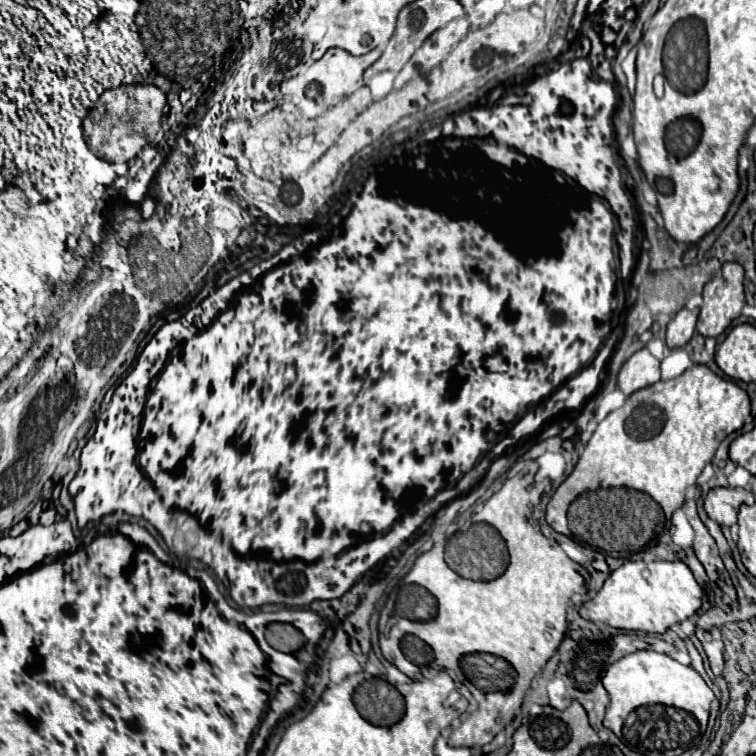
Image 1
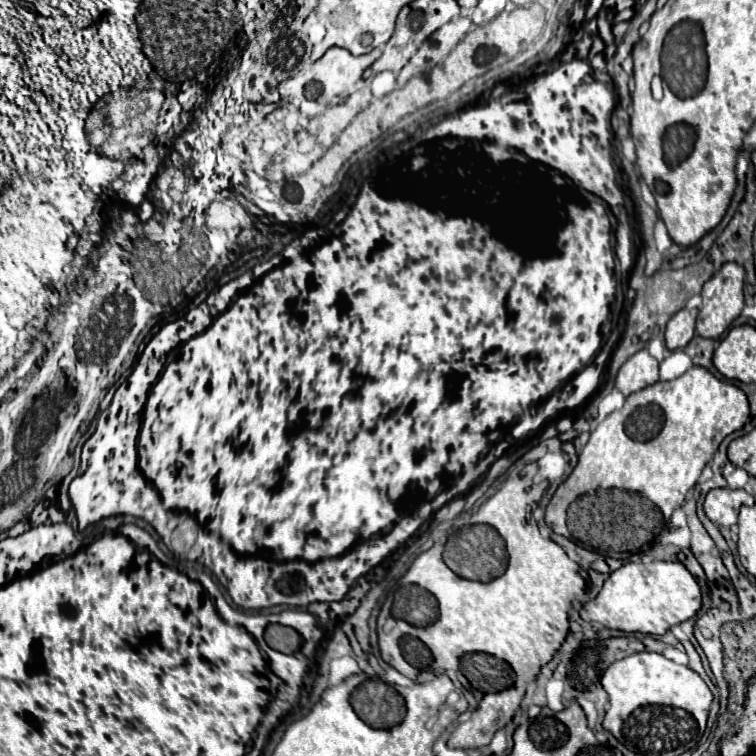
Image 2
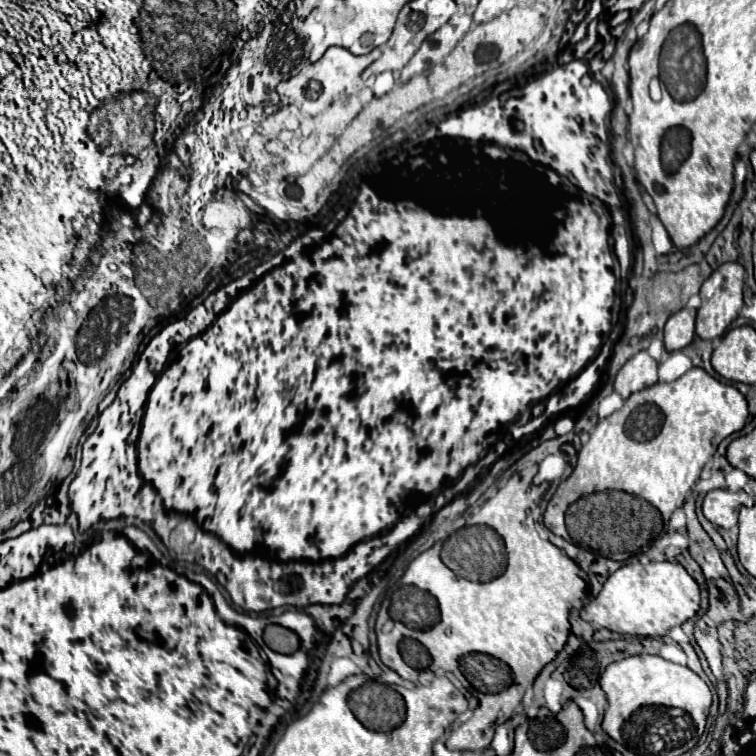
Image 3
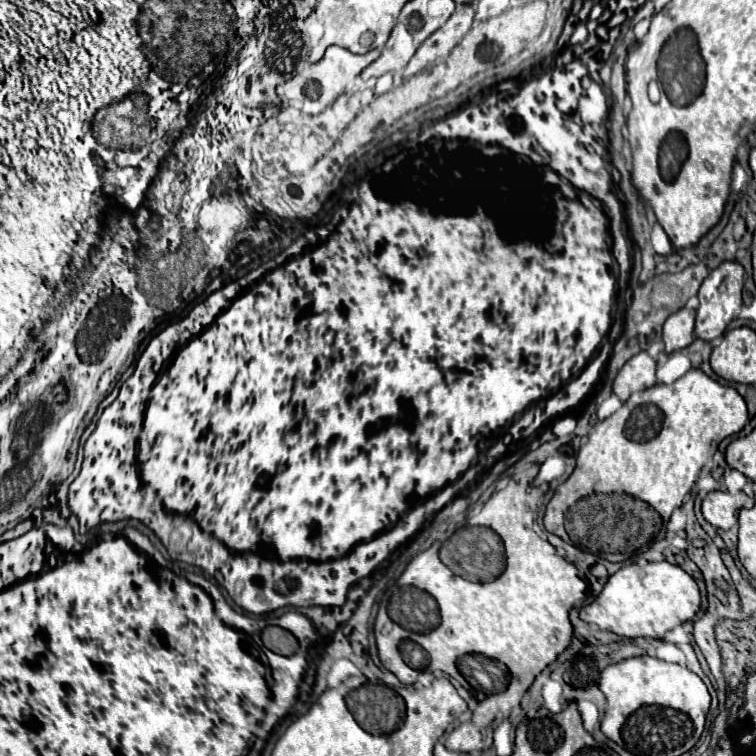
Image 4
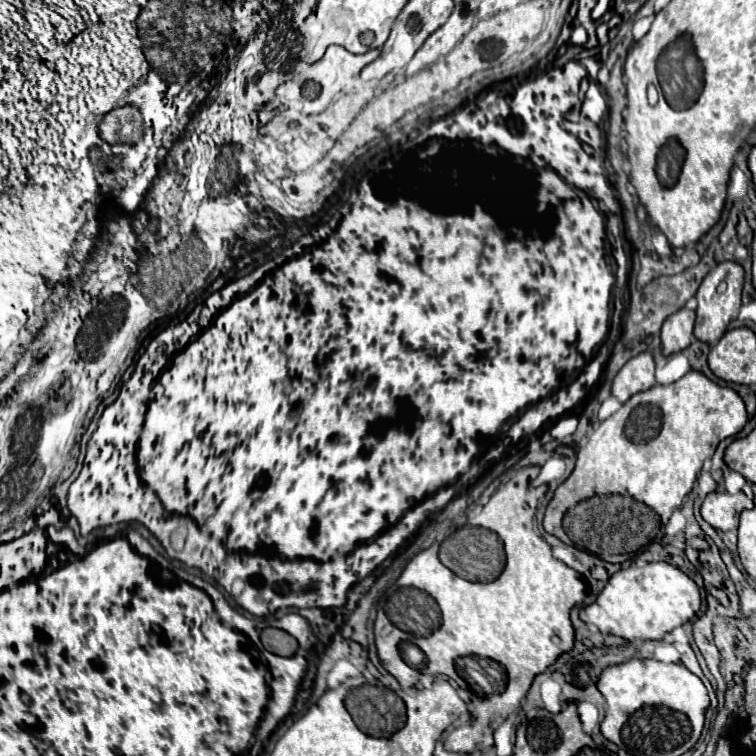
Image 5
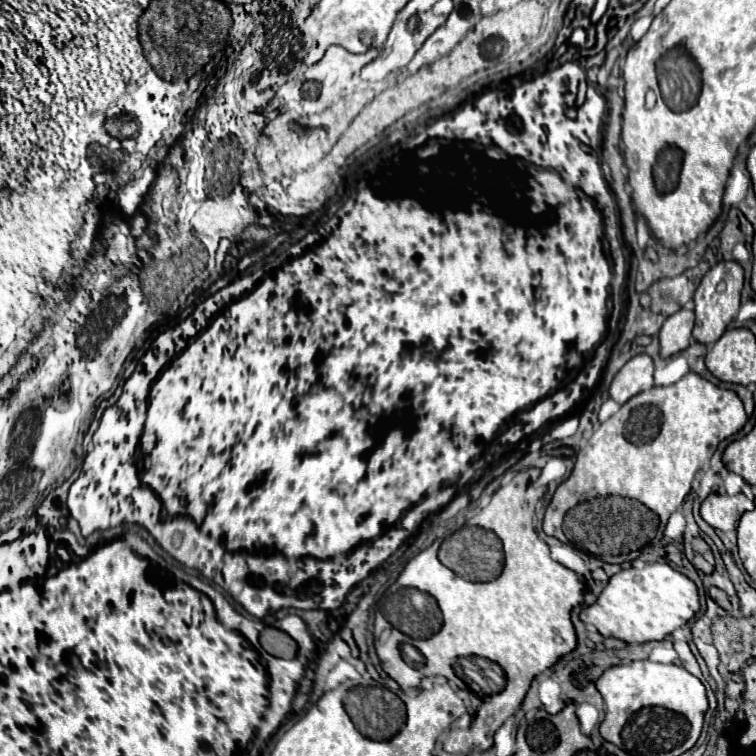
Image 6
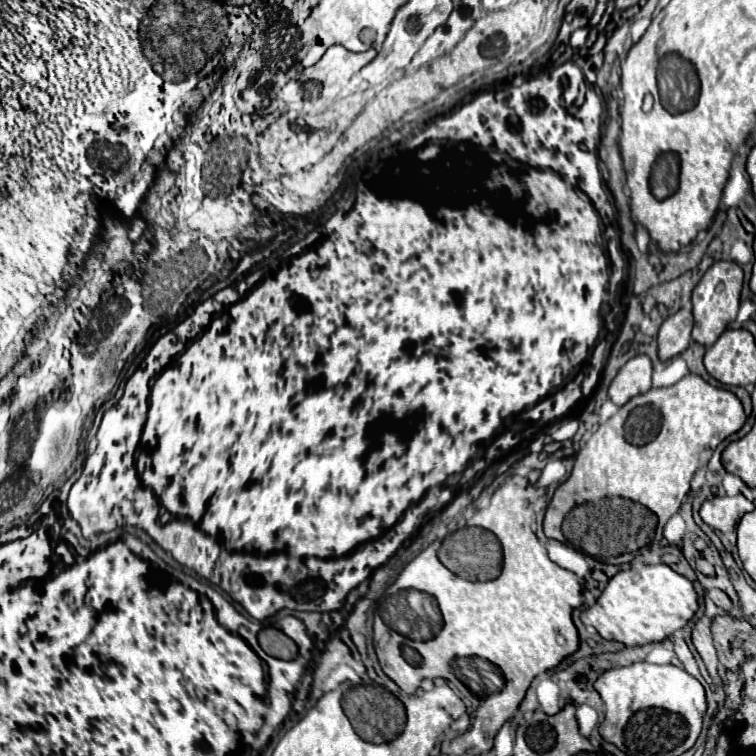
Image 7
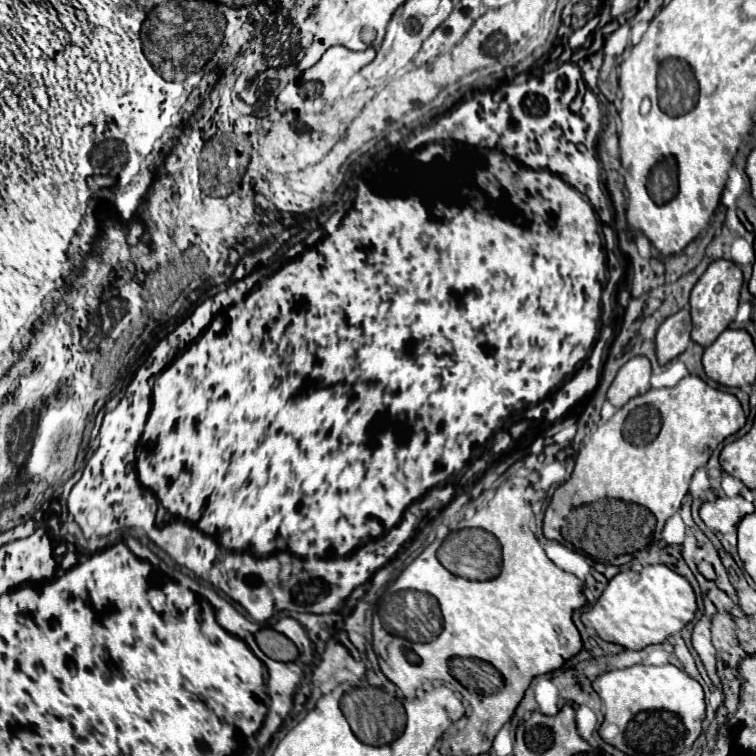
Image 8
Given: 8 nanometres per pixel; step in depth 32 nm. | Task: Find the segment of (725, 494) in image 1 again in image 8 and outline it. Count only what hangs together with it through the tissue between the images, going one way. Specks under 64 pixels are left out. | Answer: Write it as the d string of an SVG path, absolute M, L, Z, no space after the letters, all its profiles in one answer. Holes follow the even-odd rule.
M724 496L712 502L704 502L700 508L700 518L714 532L726 534L726 532L736 532L738 522L752 510L754 510L754 504L744 500L742 496L734 496L734 498Z

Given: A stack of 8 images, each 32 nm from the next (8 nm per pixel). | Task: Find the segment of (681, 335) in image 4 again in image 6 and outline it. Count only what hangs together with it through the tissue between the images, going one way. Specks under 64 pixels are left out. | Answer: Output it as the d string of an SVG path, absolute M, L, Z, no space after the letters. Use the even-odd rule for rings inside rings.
M680 308L676 314L668 316L660 330L660 354L662 358L670 358L688 348L692 340L694 328L694 312Z

